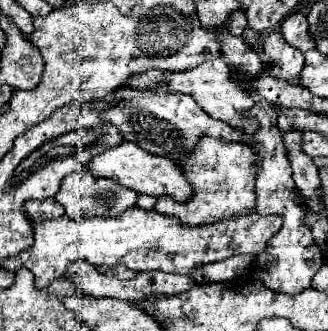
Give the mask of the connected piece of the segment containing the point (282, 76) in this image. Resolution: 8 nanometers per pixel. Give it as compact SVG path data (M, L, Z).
M280 32L268 34L264 40L264 70L278 80L296 80L304 66L304 54L292 48Z

